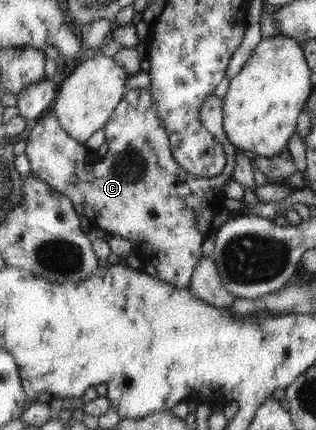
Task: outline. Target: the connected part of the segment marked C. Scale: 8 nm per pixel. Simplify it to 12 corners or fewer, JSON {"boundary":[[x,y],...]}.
{"boundary":[[144,88],[103,126],[104,155],[53,111],[30,174],[188,289],[237,149],[223,99],[201,106],[227,166],[179,165]]}

